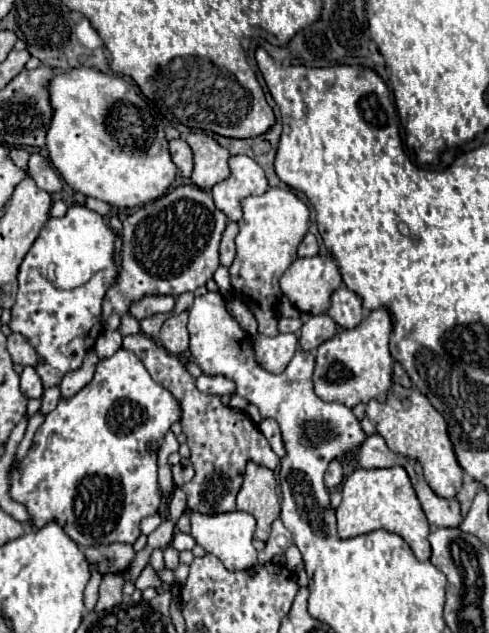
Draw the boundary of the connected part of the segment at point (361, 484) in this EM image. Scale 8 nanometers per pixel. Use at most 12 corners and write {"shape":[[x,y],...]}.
{"shape":[[400,465],[354,469],[342,539],[386,529],[430,559],[430,525]]}

